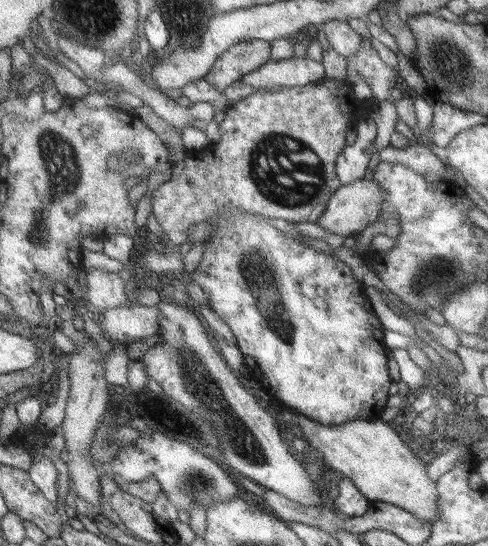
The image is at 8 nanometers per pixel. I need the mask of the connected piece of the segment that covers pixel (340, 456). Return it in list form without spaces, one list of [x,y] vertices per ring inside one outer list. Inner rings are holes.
[[[291,410],[289,412],[295,414],[293,423],[301,428],[303,440],[320,452],[323,464],[350,478],[365,498],[403,507],[419,520],[431,524],[438,518],[439,490],[437,482],[428,474],[424,456],[415,456],[389,424],[381,419],[360,419],[327,426]]]

